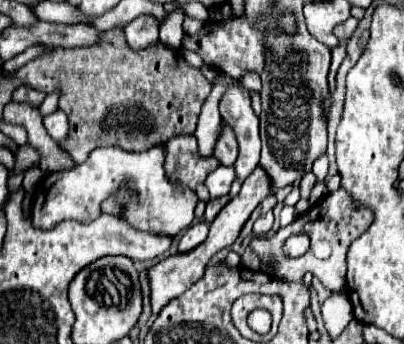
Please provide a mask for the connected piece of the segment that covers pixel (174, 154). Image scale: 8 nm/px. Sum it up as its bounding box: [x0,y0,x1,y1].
[165,135,219,189]

